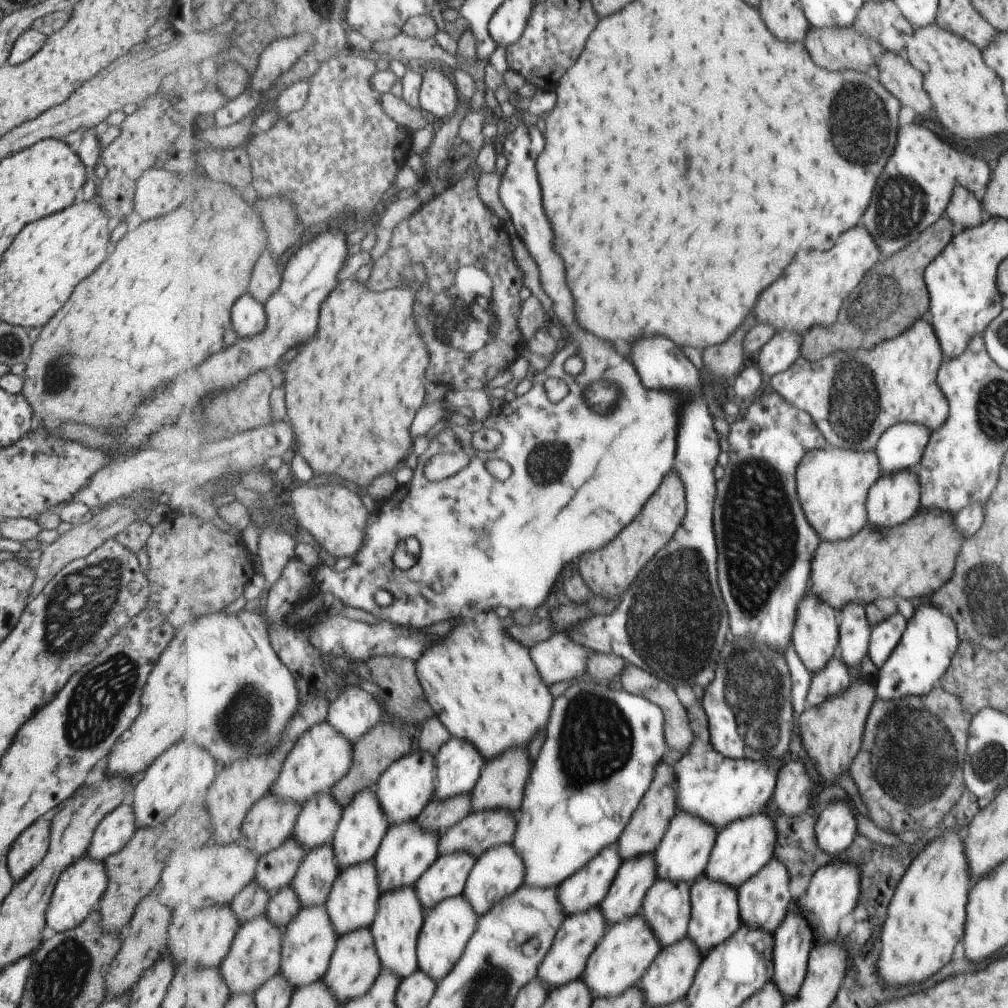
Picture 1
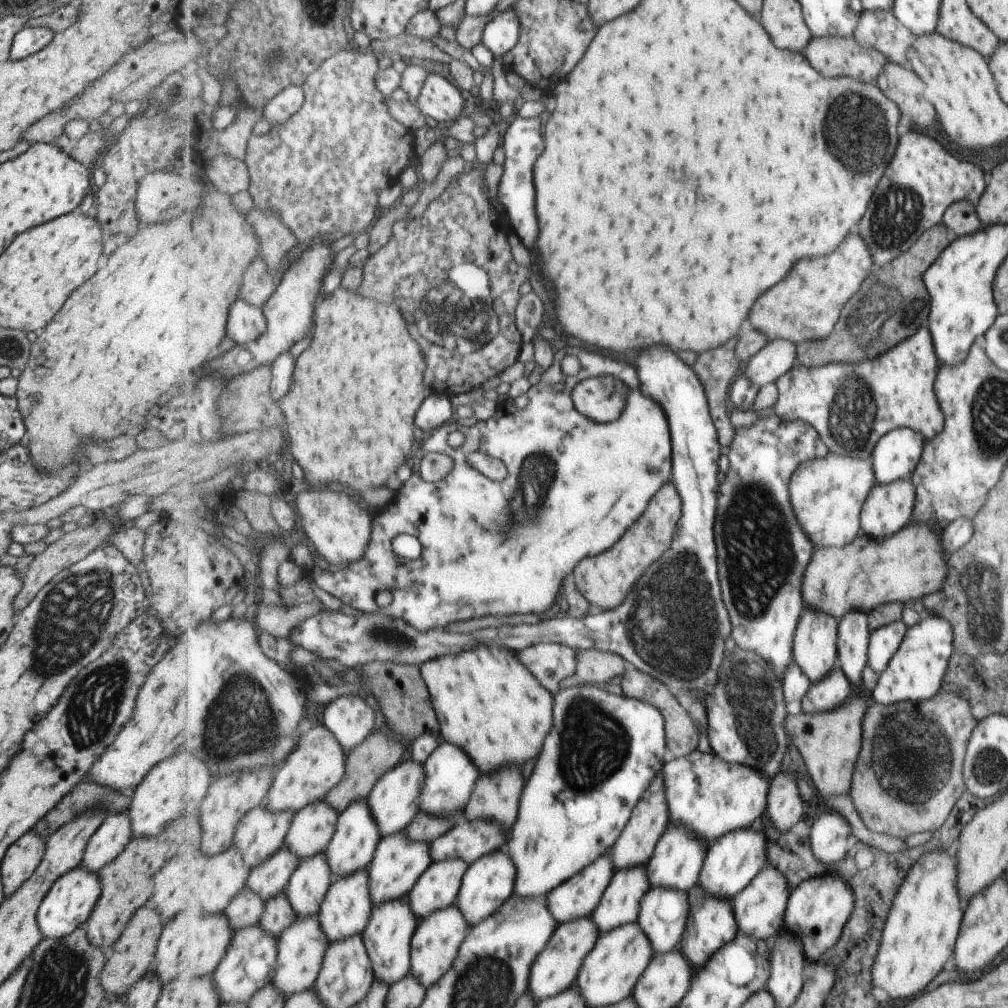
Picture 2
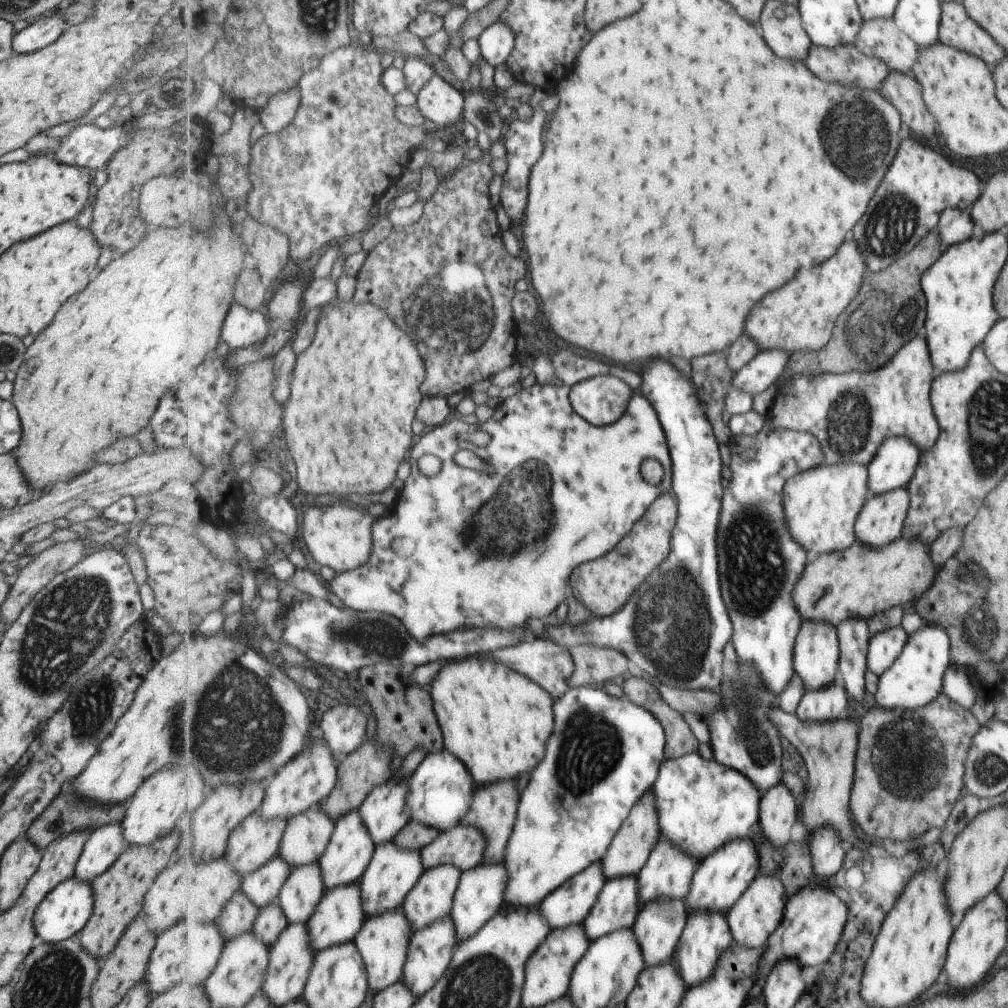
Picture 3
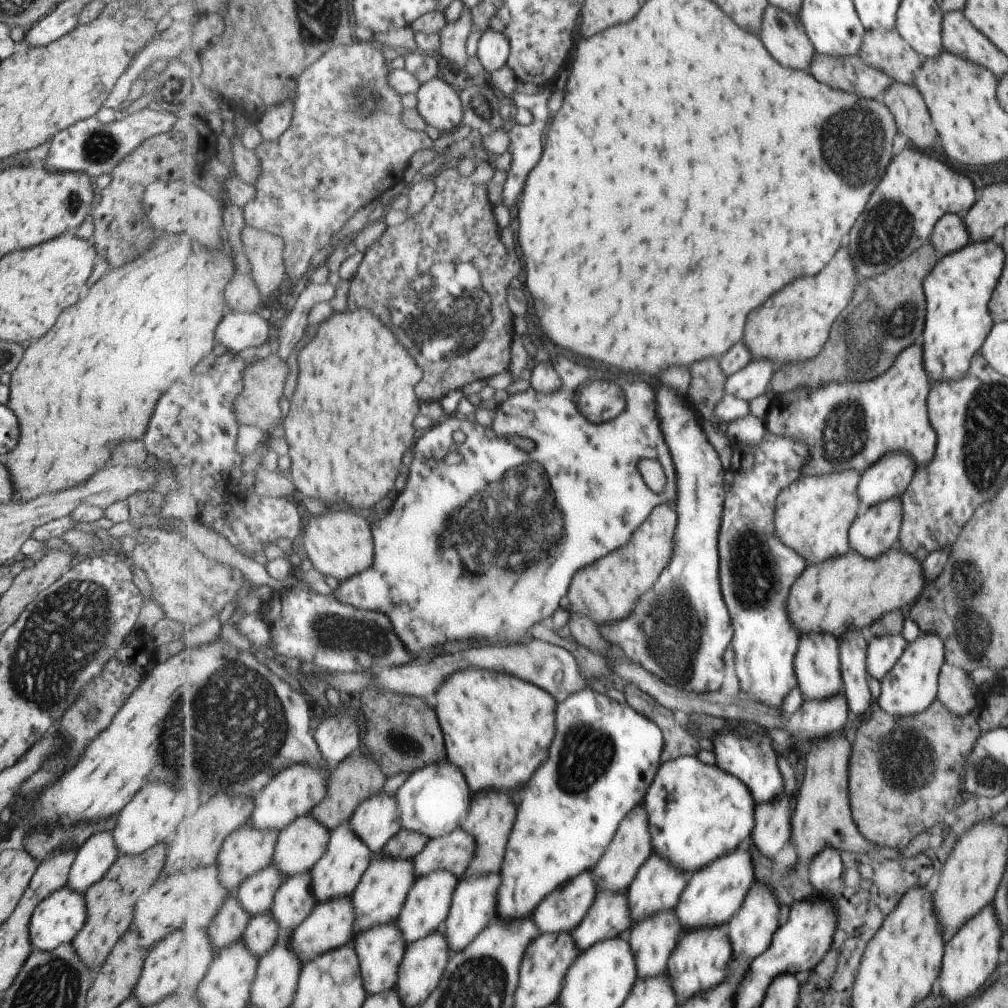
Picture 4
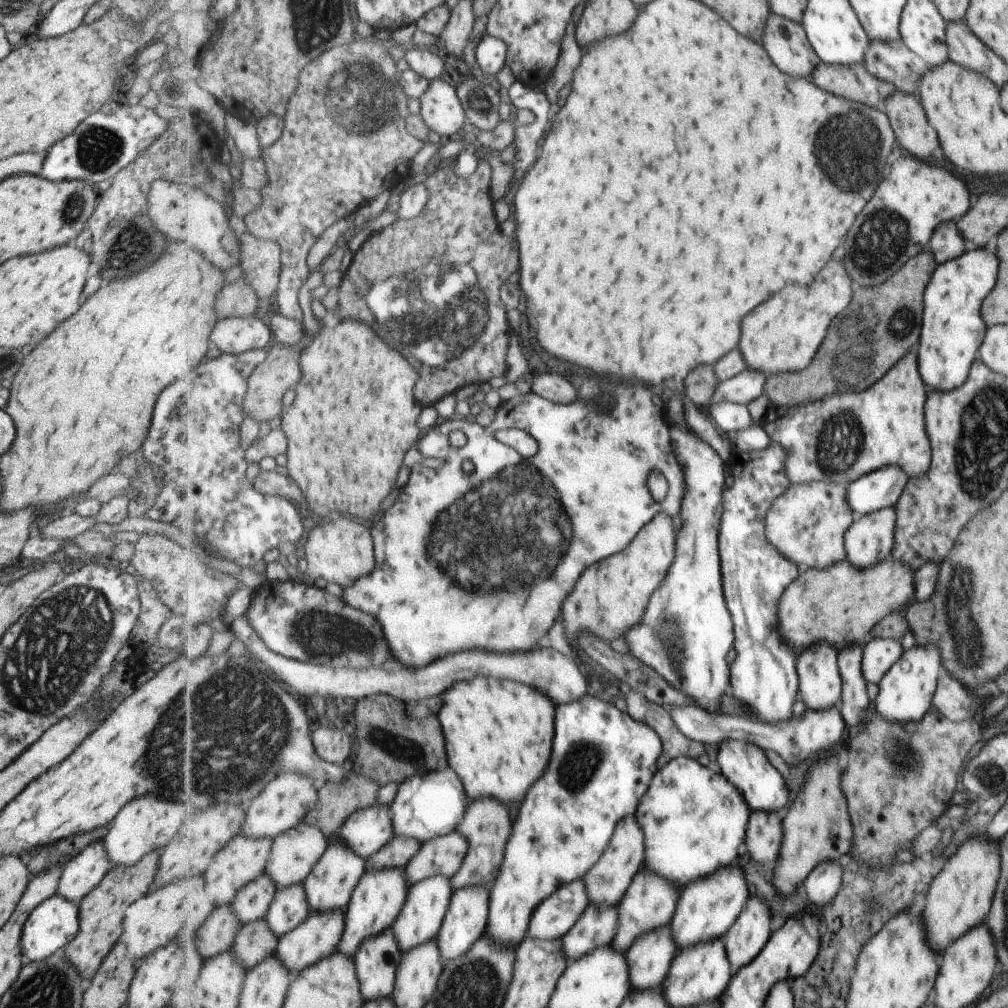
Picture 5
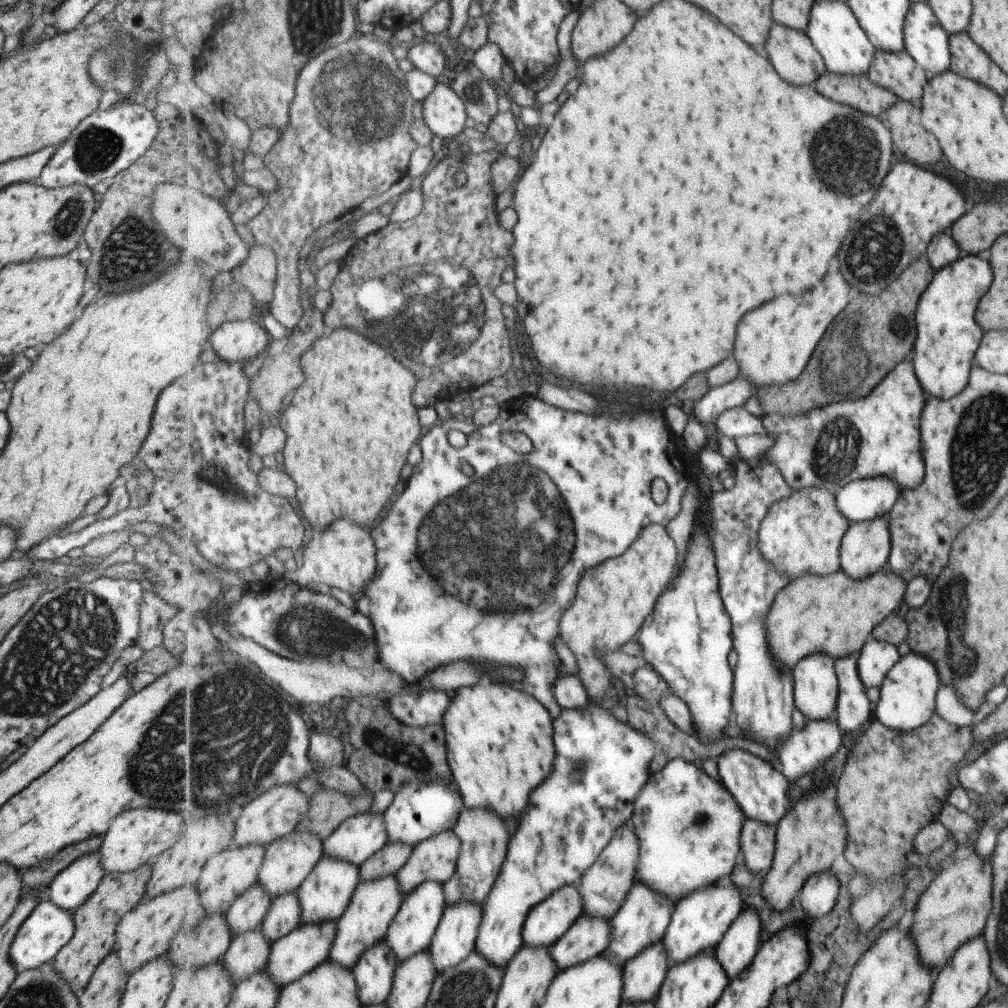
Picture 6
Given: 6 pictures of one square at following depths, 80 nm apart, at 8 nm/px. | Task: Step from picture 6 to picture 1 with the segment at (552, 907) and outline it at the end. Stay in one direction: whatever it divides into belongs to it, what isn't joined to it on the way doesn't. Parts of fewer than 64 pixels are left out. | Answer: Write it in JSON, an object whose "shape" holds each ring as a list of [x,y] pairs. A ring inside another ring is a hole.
{"shape":[[[617,841],[561,884],[559,898],[567,916],[599,907],[610,891],[623,863],[620,844]]]}

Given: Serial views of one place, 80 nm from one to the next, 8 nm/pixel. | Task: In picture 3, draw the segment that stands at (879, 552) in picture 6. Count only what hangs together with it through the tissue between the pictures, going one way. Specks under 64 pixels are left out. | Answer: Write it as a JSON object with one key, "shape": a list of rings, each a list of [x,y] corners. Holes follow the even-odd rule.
{"shape":[[[894,488],[869,495],[854,522],[855,541],[871,547],[883,547],[902,534],[910,495],[906,488]]]}

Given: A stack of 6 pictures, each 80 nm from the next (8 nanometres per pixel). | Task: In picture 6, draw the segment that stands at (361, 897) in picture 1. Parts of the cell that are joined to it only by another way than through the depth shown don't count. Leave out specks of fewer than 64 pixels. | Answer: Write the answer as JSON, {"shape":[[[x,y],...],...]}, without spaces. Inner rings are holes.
{"shape":[[[328,920],[322,923],[305,923],[291,931],[287,936],[280,938],[272,944],[272,953],[268,961],[267,972],[274,981],[284,986],[299,980],[308,972],[314,971],[320,964],[330,958],[337,936],[337,921]]]}

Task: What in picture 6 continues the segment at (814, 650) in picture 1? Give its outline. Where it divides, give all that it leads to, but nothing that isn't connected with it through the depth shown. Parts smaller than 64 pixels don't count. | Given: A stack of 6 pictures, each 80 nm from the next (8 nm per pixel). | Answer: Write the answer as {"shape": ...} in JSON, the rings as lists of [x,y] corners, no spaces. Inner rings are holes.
{"shape":[[[816,652],[794,668],[796,704],[807,721],[838,718],[840,682],[835,663],[829,653]]]}

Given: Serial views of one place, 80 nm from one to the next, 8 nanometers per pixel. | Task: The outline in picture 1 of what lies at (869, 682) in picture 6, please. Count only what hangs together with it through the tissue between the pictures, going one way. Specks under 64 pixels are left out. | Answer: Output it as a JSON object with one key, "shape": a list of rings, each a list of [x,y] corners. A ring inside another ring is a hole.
{"shape":[[[899,611],[890,614],[871,628],[868,657],[877,668],[886,662],[894,648],[901,642],[903,628],[906,628],[905,620]]]}

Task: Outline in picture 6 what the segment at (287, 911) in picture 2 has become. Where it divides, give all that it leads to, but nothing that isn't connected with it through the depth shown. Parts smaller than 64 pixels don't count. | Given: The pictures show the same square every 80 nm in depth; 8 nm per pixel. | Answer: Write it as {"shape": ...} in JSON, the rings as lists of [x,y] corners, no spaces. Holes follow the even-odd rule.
{"shape":[[[262,926],[234,937],[223,962],[236,986],[241,981],[249,979],[254,972],[268,966],[272,944],[263,932]]]}

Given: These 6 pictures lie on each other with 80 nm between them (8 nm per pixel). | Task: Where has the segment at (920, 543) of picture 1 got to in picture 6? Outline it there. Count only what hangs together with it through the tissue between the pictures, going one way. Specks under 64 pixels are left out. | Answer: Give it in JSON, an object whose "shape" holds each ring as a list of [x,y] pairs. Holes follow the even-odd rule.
{"shape":[[[889,567],[867,575],[862,579],[852,579],[843,569],[839,569],[830,575],[806,574],[793,579],[775,599],[774,606],[767,618],[769,630],[770,649],[776,659],[793,670],[800,660],[817,652],[829,653],[833,658],[857,655],[863,644],[866,644],[867,636],[873,634],[873,630],[893,612],[902,610],[902,600],[906,592],[907,582],[898,573]]]}

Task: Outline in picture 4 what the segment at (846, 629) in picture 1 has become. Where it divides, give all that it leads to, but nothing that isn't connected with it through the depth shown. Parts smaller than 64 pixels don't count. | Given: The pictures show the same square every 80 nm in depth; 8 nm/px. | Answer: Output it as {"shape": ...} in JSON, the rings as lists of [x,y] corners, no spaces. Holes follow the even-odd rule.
{"shape":[[[847,631],[842,640],[842,663],[844,695],[847,697],[848,709],[857,716],[867,710],[871,700],[867,690],[867,673],[865,672],[865,638],[861,631]]]}

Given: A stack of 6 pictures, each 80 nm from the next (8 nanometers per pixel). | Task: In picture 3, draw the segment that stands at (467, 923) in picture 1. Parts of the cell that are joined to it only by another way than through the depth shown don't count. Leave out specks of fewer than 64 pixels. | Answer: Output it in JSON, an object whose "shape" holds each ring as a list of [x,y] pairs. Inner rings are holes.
{"shape":[[[451,913],[429,927],[413,932],[403,982],[416,994],[416,1000],[429,992],[446,974],[458,944],[458,932]]]}

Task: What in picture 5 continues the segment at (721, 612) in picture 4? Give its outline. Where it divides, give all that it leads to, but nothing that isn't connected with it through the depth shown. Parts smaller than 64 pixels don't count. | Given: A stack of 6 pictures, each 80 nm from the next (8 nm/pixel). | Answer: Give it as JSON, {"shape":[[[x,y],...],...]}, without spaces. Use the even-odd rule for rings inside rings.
{"shape":[[[673,423],[669,426],[675,454],[686,476],[686,494],[680,512],[683,526],[677,538],[678,554],[675,555],[674,564],[670,567],[662,586],[654,592],[641,623],[626,632],[625,640],[629,653],[644,662],[650,671],[655,670],[669,686],[683,691],[695,706],[706,708],[709,712],[720,713],[721,698],[727,692],[727,686],[731,685],[727,654],[734,648],[736,639],[734,619],[724,595],[720,552],[720,528],[725,492],[723,488],[728,470],[723,458],[707,442],[697,438],[697,434],[686,423]]]}

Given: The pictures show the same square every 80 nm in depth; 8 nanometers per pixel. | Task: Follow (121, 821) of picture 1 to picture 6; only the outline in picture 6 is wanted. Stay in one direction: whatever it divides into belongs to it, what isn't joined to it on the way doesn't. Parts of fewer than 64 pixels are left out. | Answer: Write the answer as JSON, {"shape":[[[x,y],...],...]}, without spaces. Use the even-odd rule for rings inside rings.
{"shape":[[[99,851],[90,852],[54,876],[47,898],[59,908],[72,912],[95,890],[104,874]]]}

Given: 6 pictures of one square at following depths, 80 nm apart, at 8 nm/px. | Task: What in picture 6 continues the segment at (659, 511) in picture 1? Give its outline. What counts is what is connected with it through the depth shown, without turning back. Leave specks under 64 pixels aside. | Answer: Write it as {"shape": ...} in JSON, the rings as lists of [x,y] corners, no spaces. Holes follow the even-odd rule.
{"shape":[[[655,523],[641,531],[637,540],[627,549],[625,554],[590,568],[582,576],[573,604],[563,613],[560,634],[577,657],[580,668],[579,676],[591,696],[591,702],[594,702],[592,700],[594,698],[601,700],[612,683],[609,678],[611,672],[608,665],[600,659],[600,654],[605,651],[617,650],[625,642],[636,638],[643,623],[651,616],[659,598],[663,596],[674,578],[673,572],[677,566],[677,556],[679,554],[677,554],[675,539],[671,536],[668,528],[664,524]]]}

